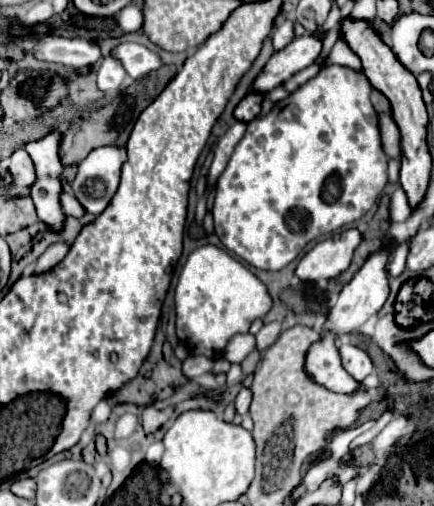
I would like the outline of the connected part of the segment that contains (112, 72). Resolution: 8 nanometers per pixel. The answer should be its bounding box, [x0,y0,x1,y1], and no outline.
[97,56,127,92]

